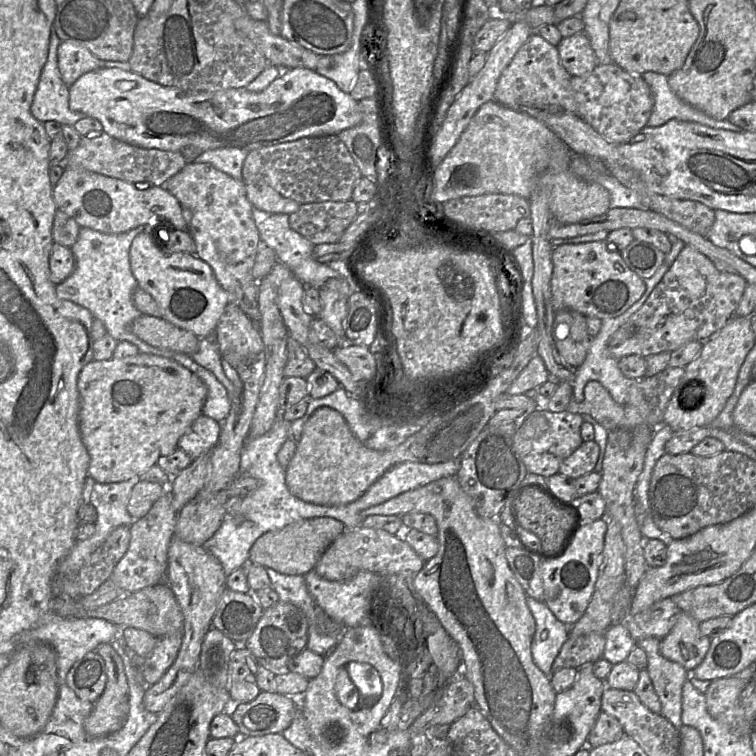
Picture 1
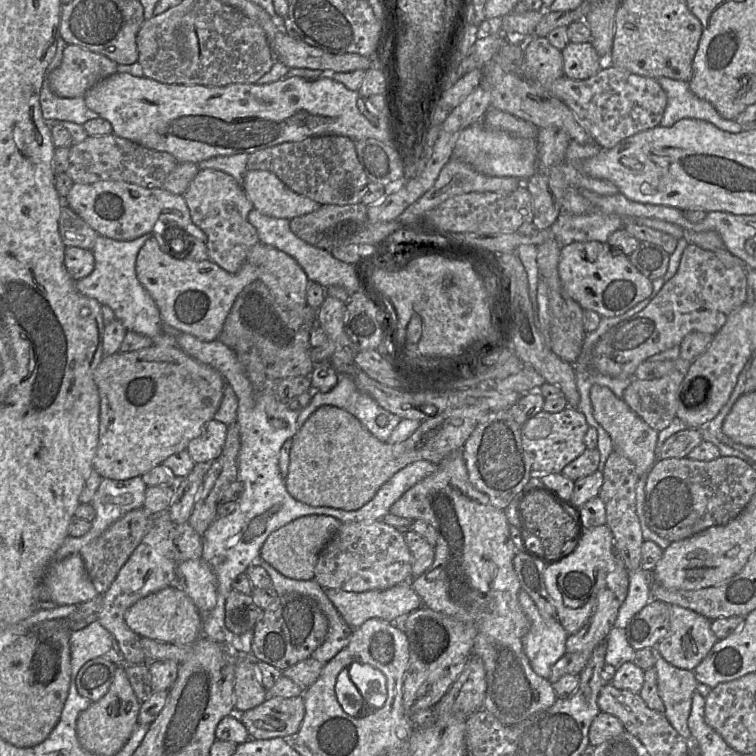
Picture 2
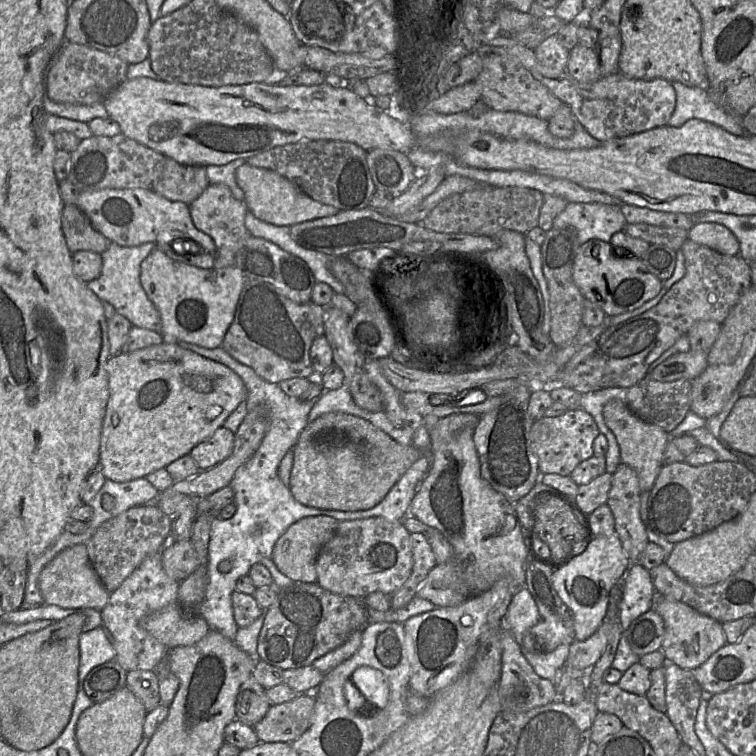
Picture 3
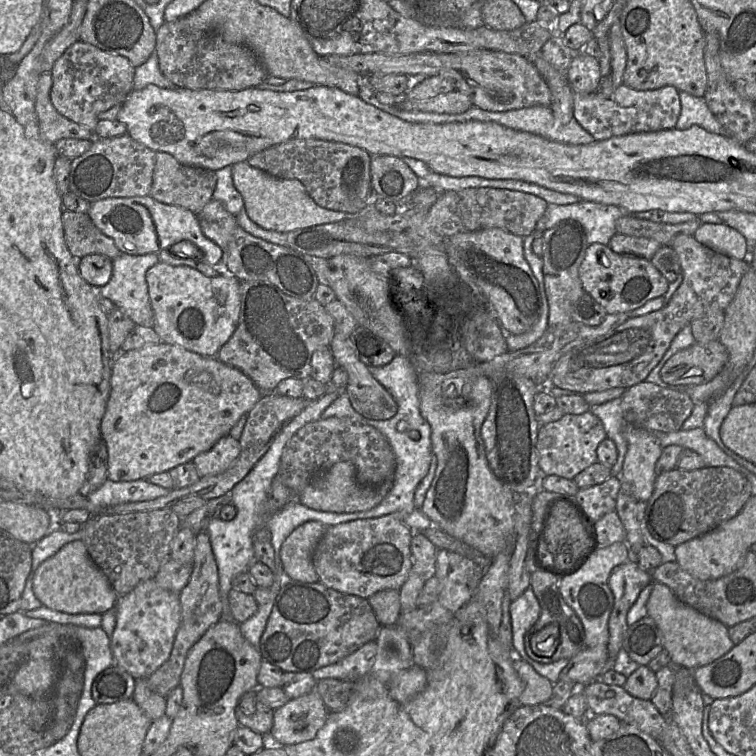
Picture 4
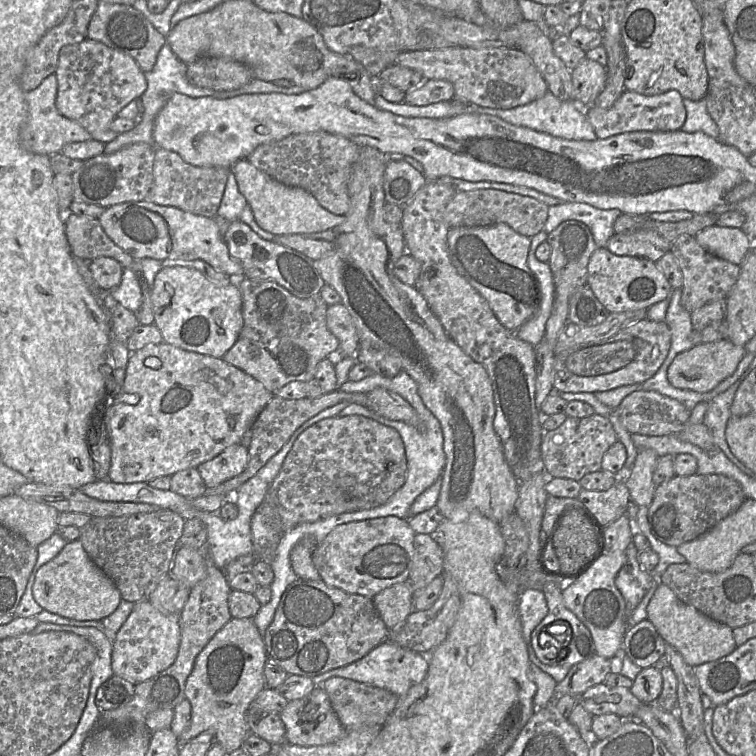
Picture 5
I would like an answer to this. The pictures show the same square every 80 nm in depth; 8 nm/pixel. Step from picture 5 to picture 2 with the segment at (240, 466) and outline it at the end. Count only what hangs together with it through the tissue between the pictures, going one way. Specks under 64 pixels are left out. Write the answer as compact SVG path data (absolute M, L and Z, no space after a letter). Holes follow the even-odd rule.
M213 419L205 424L200 436L190 441L186 451L196 464L211 463L221 455L227 428L226 424Z

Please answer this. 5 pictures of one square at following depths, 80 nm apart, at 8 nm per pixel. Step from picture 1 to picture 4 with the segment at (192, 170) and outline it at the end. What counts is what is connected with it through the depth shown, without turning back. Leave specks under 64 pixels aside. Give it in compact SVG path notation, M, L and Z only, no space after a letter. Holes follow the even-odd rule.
M214 198L196 215L203 234L216 243L223 252L227 252L233 232L238 226L236 216Z

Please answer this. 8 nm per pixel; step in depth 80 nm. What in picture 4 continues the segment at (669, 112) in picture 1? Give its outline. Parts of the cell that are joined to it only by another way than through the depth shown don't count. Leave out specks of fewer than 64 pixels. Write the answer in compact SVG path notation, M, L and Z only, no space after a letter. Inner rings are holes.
M679 91L679 97L681 112L675 129L684 130L697 125L714 134L725 134L703 97L695 97L683 91Z

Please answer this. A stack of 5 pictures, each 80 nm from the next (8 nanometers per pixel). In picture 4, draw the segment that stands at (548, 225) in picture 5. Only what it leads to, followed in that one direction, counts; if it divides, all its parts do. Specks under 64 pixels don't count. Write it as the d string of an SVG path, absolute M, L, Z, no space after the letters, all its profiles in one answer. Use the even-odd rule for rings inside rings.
M581 201L570 205L548 205L544 214L544 230L565 220L578 222L590 244L608 245L617 233L616 222L625 212L616 206Z

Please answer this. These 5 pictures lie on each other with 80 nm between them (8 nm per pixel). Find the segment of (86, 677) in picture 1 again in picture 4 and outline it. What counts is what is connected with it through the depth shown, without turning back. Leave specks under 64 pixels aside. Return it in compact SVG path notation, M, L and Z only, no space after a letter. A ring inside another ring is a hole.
M113 665L99 673L92 683L92 698L98 705L132 699L135 679L123 669Z

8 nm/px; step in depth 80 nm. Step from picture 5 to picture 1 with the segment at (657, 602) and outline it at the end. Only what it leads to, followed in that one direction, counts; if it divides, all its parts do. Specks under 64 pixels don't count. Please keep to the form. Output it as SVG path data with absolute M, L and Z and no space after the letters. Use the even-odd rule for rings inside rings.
M681 612L673 629L661 639L660 652L691 672L702 663L710 644L711 638L700 631L700 622Z

